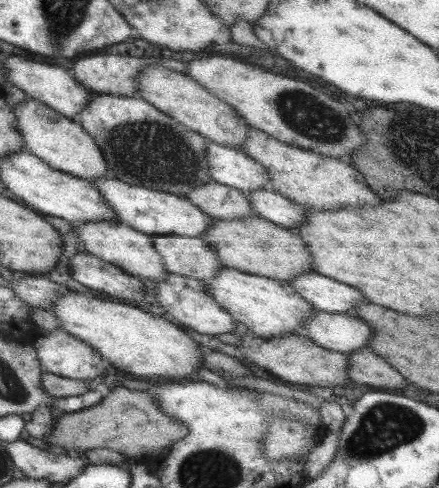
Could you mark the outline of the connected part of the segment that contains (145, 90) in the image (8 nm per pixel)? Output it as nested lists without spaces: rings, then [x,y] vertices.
[[[146,66],[138,73],[138,95],[146,102],[150,102],[160,112],[170,115],[179,124],[200,134],[206,140],[222,144],[222,146],[242,148],[247,138],[250,126],[224,100],[206,90],[196,80],[192,80],[187,73],[169,70],[164,66]]]

